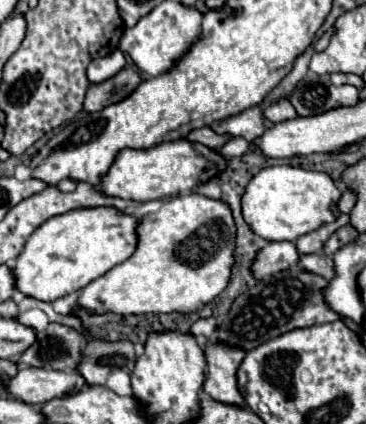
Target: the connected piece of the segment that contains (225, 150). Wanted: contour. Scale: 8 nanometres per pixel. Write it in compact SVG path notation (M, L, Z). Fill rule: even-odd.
M233 137L227 145L223 145L221 149L217 149L219 153L223 153L225 157L241 157L245 153L251 153L255 149L249 149L249 141L243 137Z

